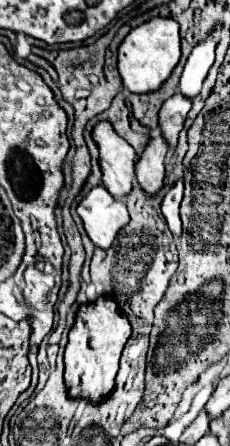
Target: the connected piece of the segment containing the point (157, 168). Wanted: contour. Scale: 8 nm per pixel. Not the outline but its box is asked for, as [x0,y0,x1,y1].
[136,137,168,195]

